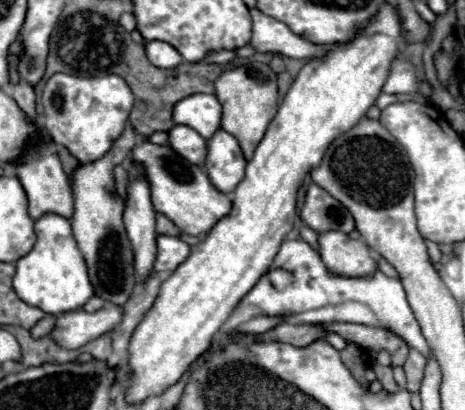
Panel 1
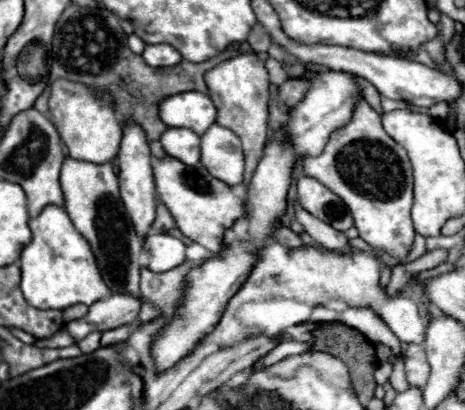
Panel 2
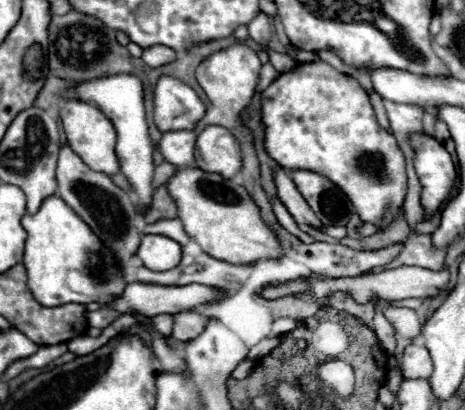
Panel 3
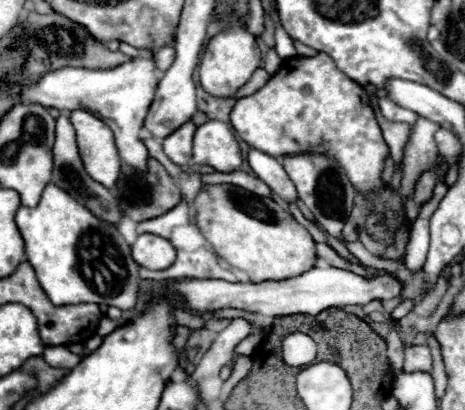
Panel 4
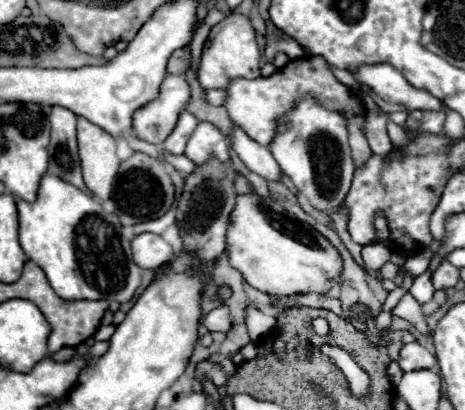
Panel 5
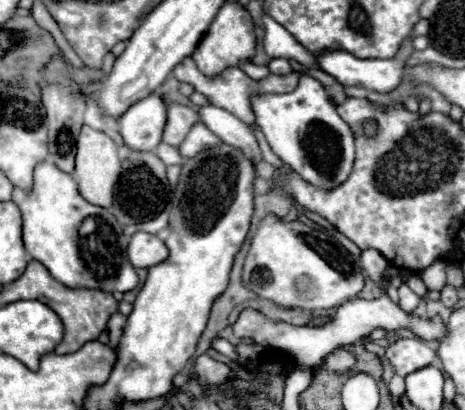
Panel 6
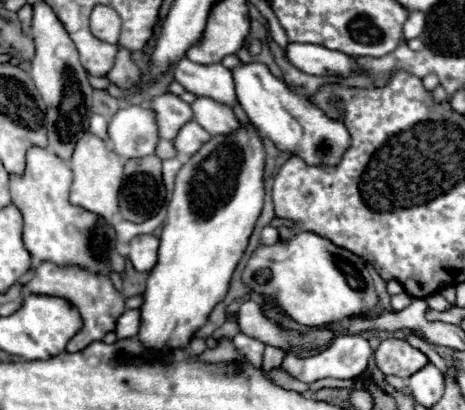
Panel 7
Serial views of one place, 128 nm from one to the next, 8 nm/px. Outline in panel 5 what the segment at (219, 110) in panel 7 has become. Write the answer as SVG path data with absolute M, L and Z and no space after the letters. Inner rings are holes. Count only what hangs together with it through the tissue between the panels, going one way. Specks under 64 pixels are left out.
M234 128L232 148L240 156L244 166L248 170L252 170L254 174L262 176L268 182L280 182L282 180L282 170L280 170L278 162L274 160L272 152L268 150L268 146L254 142L244 130Z

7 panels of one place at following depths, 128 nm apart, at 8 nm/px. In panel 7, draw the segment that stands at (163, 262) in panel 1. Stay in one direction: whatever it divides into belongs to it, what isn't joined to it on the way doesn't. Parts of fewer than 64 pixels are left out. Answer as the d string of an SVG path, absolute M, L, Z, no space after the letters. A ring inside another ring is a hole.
M154 234L136 236L130 242L128 260L138 272L150 272L158 260L158 238Z

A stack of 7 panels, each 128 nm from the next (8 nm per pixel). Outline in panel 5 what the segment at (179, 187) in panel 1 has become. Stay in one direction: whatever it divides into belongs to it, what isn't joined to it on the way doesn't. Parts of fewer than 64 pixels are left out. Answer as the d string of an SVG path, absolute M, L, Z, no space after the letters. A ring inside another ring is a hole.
M256 192L238 194L236 206L230 212L230 226L226 230L226 254L230 266L242 272L246 282L260 292L270 296L292 296L296 292L330 292L336 284L340 284L340 268L342 260L338 250L314 228L308 228L300 220L296 220L290 212L286 212L274 198L262 198Z

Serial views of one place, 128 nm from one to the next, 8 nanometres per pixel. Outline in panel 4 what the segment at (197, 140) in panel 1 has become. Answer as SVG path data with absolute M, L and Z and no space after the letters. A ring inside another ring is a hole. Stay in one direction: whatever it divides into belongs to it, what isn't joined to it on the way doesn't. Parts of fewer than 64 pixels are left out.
M186 122L184 126L180 126L170 136L164 138L164 152L174 164L178 164L178 166L190 164L194 132L196 132L194 122Z

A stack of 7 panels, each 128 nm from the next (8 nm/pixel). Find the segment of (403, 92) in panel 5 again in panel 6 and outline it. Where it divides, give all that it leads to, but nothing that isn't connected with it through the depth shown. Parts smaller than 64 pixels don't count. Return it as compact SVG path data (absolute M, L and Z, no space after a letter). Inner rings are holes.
M408 40L400 48L396 58L390 60L360 60L342 50L320 54L316 56L316 60L324 72L338 78L338 82L342 82L344 86L360 86L388 94L400 84L404 64L412 52L412 40Z

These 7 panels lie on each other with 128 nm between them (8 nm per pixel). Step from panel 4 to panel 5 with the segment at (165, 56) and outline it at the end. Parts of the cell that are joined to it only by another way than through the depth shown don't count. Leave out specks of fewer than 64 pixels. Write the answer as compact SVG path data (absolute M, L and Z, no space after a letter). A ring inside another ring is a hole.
M184 50L172 52L166 70L168 70L170 74L176 74L176 72L184 72L186 68L188 68L188 56L186 56L186 52L184 52Z

